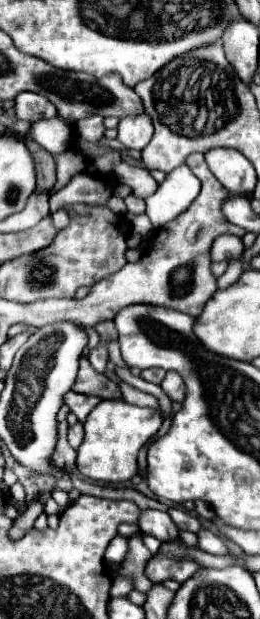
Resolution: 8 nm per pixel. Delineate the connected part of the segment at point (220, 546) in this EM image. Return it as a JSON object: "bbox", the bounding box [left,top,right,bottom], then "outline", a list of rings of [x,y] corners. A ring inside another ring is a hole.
{"bbox":[197,529,229,555],"outline":[[[203,529],[203,531],[197,533],[197,537],[199,537],[199,549],[203,549],[211,555],[229,555],[229,549],[219,535]]]}

